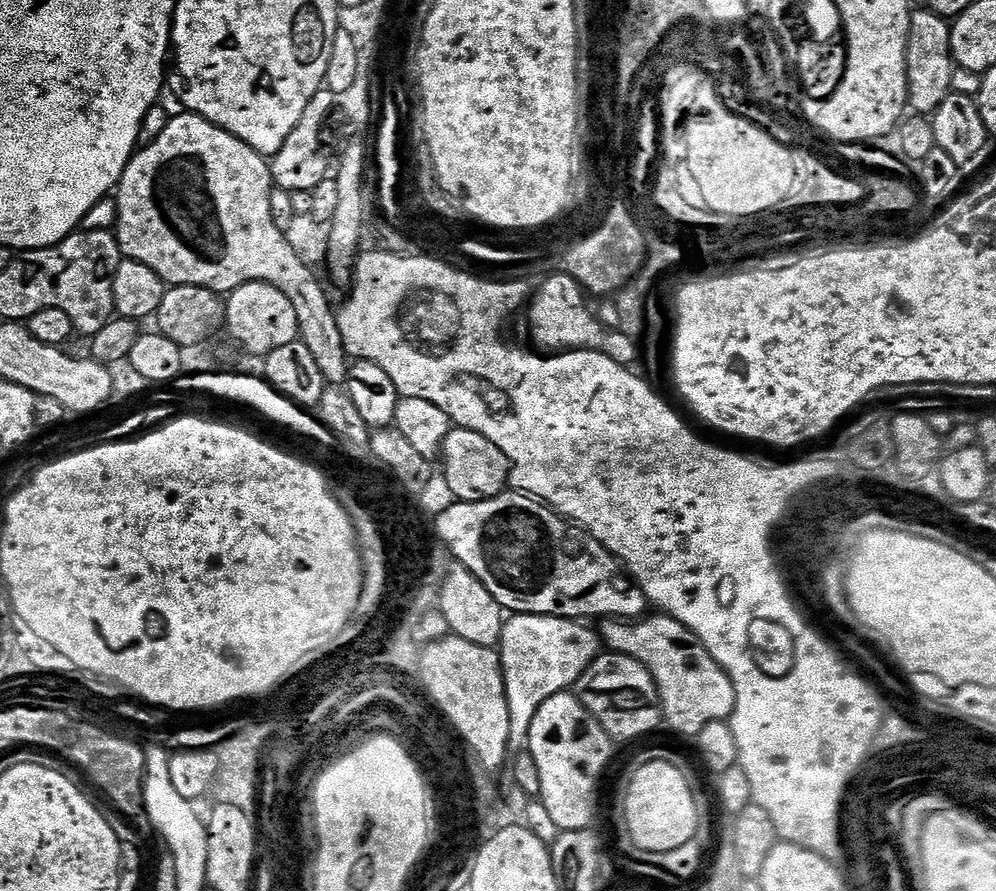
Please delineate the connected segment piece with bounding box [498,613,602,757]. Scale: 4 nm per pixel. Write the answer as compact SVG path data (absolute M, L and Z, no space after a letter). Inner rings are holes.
M513 613L505 619L498 651L510 718L508 753L511 757L528 751L529 728L542 702L575 687L578 678L601 653L599 633L582 625L581 621L567 617L528 613Z

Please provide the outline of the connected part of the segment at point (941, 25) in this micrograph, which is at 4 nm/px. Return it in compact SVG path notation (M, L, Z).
M917 7L910 18L910 30L906 42L906 82L908 83L907 107L917 116L931 117L946 102L952 91L952 25L945 17L929 8Z

